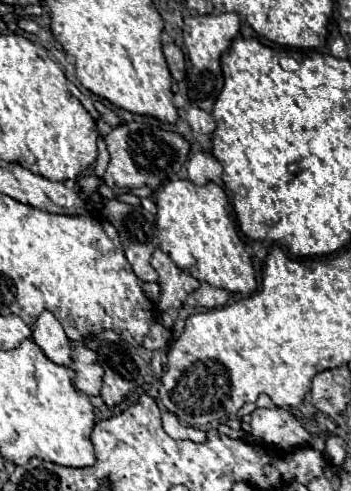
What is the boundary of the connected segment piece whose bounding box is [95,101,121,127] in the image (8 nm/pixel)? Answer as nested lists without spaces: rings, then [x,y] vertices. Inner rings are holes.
[[[97,101],[95,103],[95,109],[99,111],[99,117],[105,121],[105,123],[109,123],[111,127],[117,127],[117,125],[121,125],[121,119],[105,105],[105,103],[101,103],[101,101]]]

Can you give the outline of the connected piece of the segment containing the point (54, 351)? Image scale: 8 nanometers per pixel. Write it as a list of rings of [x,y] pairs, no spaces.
[[[43,311],[39,315],[37,323],[33,325],[33,341],[45,351],[45,355],[53,363],[65,365],[65,367],[71,363],[69,339],[67,339],[61,323],[57,323],[53,313]]]

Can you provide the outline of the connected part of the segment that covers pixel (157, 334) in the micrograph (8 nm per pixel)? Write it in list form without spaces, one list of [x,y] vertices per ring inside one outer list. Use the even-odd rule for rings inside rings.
[[[155,323],[155,325],[151,327],[151,331],[149,331],[149,335],[145,337],[143,347],[153,349],[153,351],[157,351],[157,349],[165,349],[169,339],[171,339],[171,329],[165,329],[161,323]]]

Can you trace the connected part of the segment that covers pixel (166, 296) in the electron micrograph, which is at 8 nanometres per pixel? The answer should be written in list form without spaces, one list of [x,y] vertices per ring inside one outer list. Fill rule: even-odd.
[[[157,249],[151,257],[153,269],[159,273],[159,285],[161,285],[161,297],[159,297],[159,309],[167,311],[171,307],[179,309],[189,293],[193,293],[199,287],[199,281],[179,269],[167,253]]]

